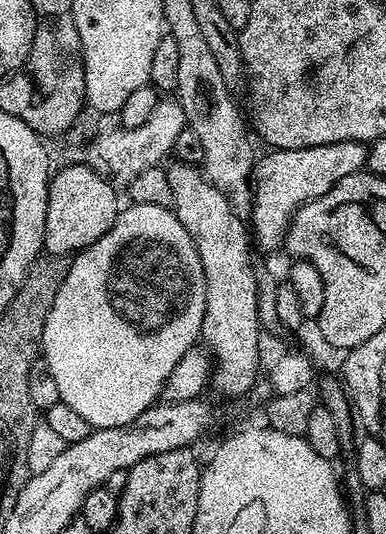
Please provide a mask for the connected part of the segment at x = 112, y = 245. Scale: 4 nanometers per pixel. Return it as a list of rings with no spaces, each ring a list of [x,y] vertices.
[[[131,204],[120,211],[119,217],[115,219],[115,225],[105,234],[101,234],[101,238],[97,238],[93,246],[78,253],[70,261],[65,282],[61,282],[61,290],[57,290],[57,298],[53,298],[49,318],[45,318],[41,356],[47,361],[49,374],[53,374],[53,379],[57,381],[60,401],[73,406],[73,410],[77,410],[77,414],[81,414],[81,418],[85,418],[85,422],[89,422],[92,429],[124,426],[133,422],[139,414],[160,399],[169,374],[173,374],[173,366],[181,362],[185,350],[196,347],[203,331],[204,318],[205,270],[201,270],[201,258],[197,254],[197,246],[193,246],[193,238],[189,238],[189,230],[181,226],[181,222],[171,208]]]

